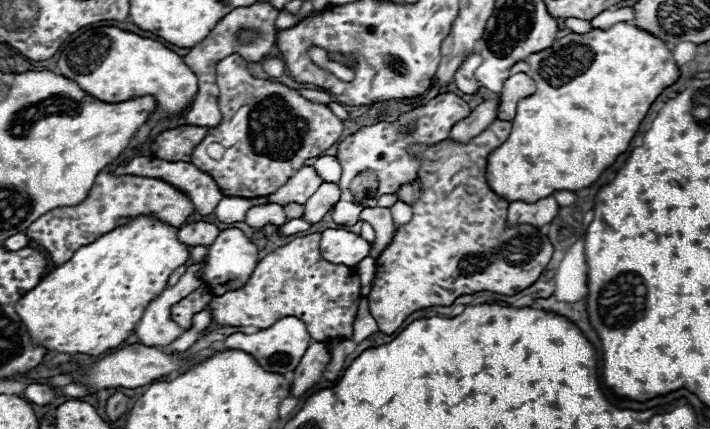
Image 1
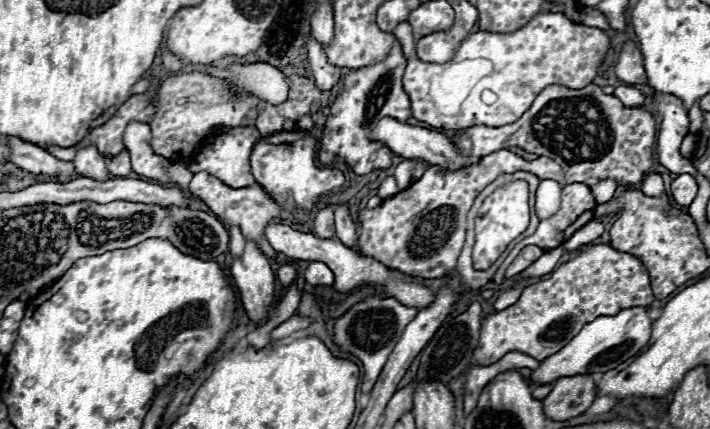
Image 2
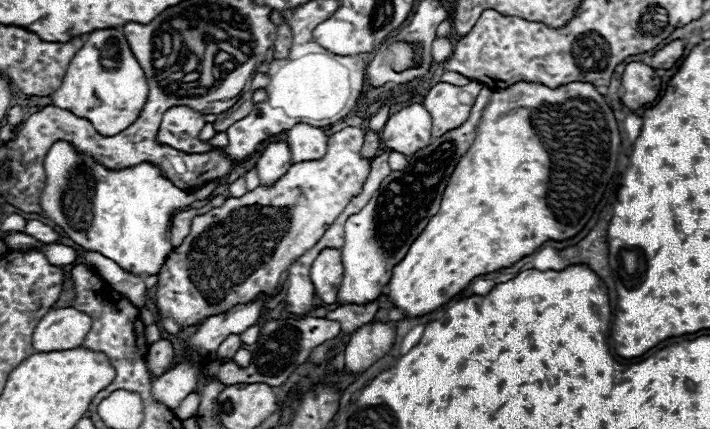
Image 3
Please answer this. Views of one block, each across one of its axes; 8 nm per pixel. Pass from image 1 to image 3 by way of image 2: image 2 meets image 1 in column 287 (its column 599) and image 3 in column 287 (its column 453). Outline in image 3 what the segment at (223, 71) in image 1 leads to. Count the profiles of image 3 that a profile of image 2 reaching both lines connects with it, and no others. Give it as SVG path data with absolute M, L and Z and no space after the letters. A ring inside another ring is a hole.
M296 124L286 132L286 142L292 148L292 160L294 162L306 162L306 160L318 160L326 154L326 142L328 136L324 130L308 126L308 124Z

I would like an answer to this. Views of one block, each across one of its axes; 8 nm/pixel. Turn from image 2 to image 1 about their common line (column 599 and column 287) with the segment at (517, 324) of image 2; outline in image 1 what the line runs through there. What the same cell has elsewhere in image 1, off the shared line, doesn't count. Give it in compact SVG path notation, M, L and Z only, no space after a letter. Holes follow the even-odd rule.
M310 234L296 238L264 256L242 288L212 298L212 318L224 326L268 328L284 316L296 316L304 320L312 342L324 342L326 338L336 336L350 338L358 306L356 272L348 266L338 266L324 260L318 244L320 234Z

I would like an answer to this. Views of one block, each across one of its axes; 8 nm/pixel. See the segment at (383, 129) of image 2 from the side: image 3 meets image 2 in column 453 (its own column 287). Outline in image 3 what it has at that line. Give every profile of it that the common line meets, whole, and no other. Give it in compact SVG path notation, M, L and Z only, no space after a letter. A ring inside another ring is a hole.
M280 140L280 142L272 142L266 146L266 150L262 152L256 168L258 168L258 176L262 180L262 184L272 184L276 182L284 172L288 172L288 168L292 166L292 154L290 154L290 146Z

